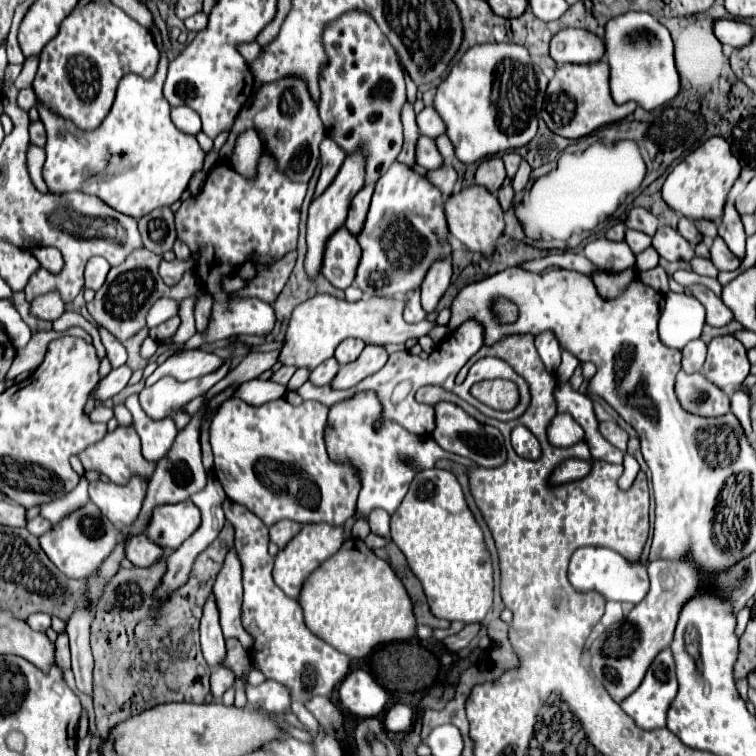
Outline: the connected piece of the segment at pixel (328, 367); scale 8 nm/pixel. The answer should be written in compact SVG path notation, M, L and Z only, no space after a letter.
M328 358L326 362L322 362L312 374L310 374L310 382L316 386L326 386L334 380L334 376L338 374L340 364L336 362L336 358Z

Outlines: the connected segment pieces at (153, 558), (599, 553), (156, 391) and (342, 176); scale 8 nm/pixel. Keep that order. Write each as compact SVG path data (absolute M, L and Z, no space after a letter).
M144 534L134 536L126 546L126 558L132 560L136 566L148 568L154 562L158 562L162 556L164 556L164 550L158 544L152 544Z
M578 548L568 566L568 580L578 592L600 592L606 600L638 604L648 594L646 568L628 564L620 554L608 548Z
M228 360L226 364L216 370L214 374L178 382L172 378L162 378L154 386L146 386L140 392L140 406L152 420L172 418L176 422L178 430L184 430L188 426L188 420L192 420L192 414L188 414L184 408L188 402L192 402L196 396L206 394L218 380L222 380L228 374Z
M360 154L356 156L348 156L338 172L338 176L334 178L334 182L326 188L326 192L322 196L318 196L312 204L310 204L310 212L308 212L308 224L306 224L306 260L304 260L304 270L308 274L310 280L316 280L322 272L320 272L320 264L324 260L324 240L328 240L328 236L332 236L332 232L336 232L336 228L344 226L344 220L348 216L348 204L352 202L352 196L356 196L356 192L364 186L364 158Z

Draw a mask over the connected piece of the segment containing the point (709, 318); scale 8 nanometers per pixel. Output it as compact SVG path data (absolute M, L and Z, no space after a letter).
M692 286L690 288L692 294L702 302L702 306L706 308L706 324L710 326L726 326L734 320L732 310L726 308L726 304L708 288L704 286Z

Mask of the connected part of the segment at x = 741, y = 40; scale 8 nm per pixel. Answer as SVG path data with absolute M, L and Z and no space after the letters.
M718 20L714 30L716 30L716 38L728 48L748 46L754 36L754 26L738 20Z

